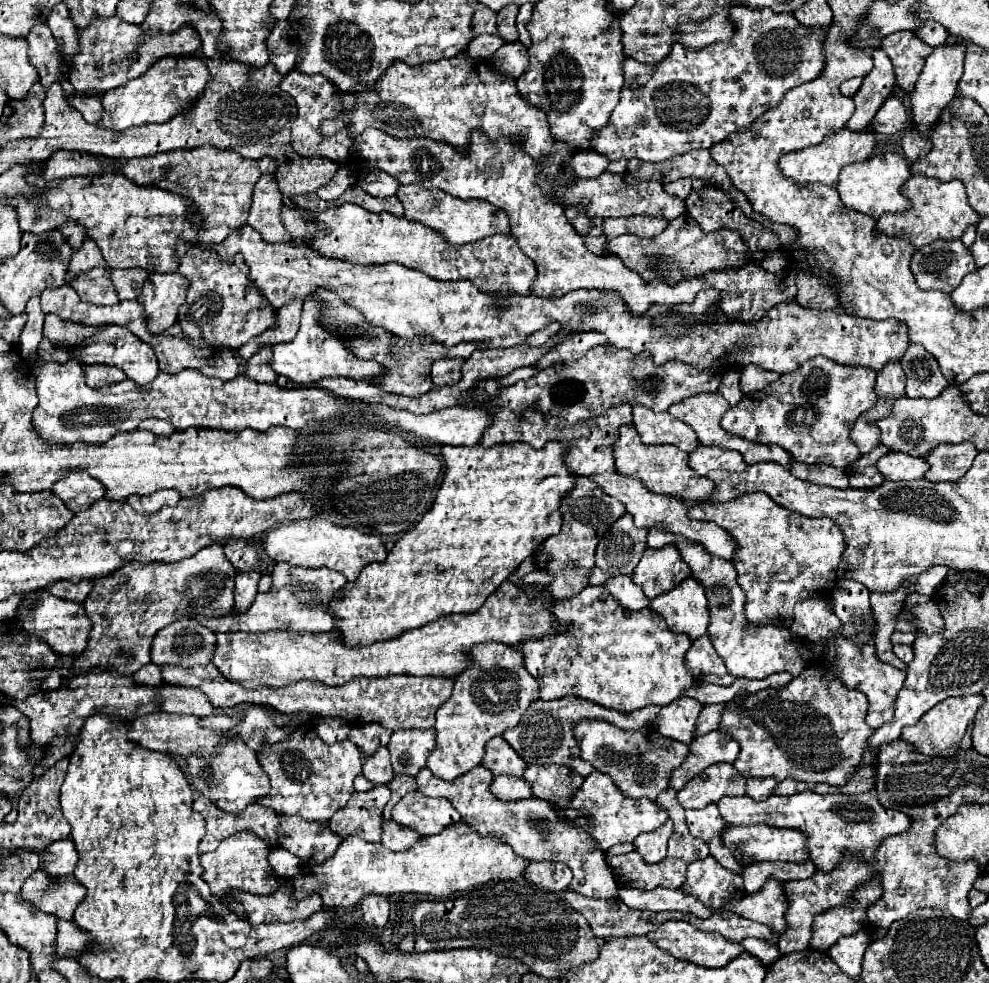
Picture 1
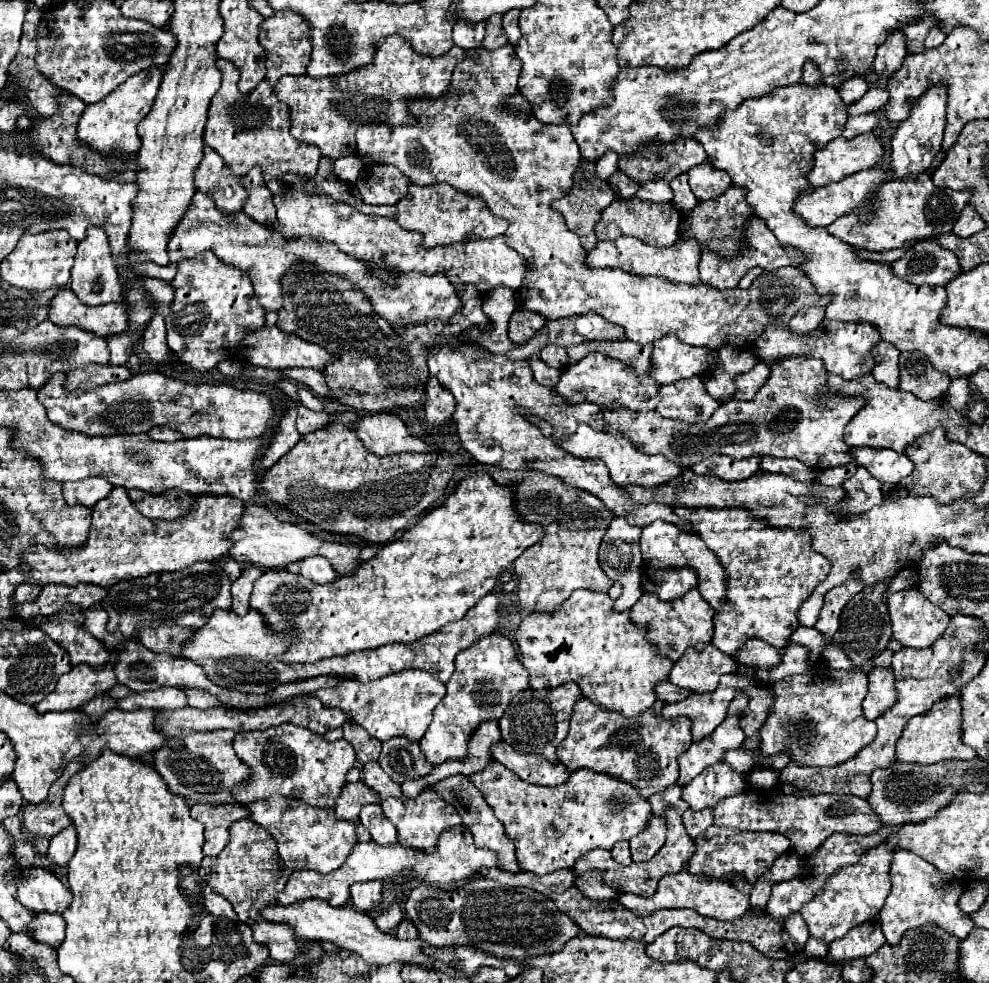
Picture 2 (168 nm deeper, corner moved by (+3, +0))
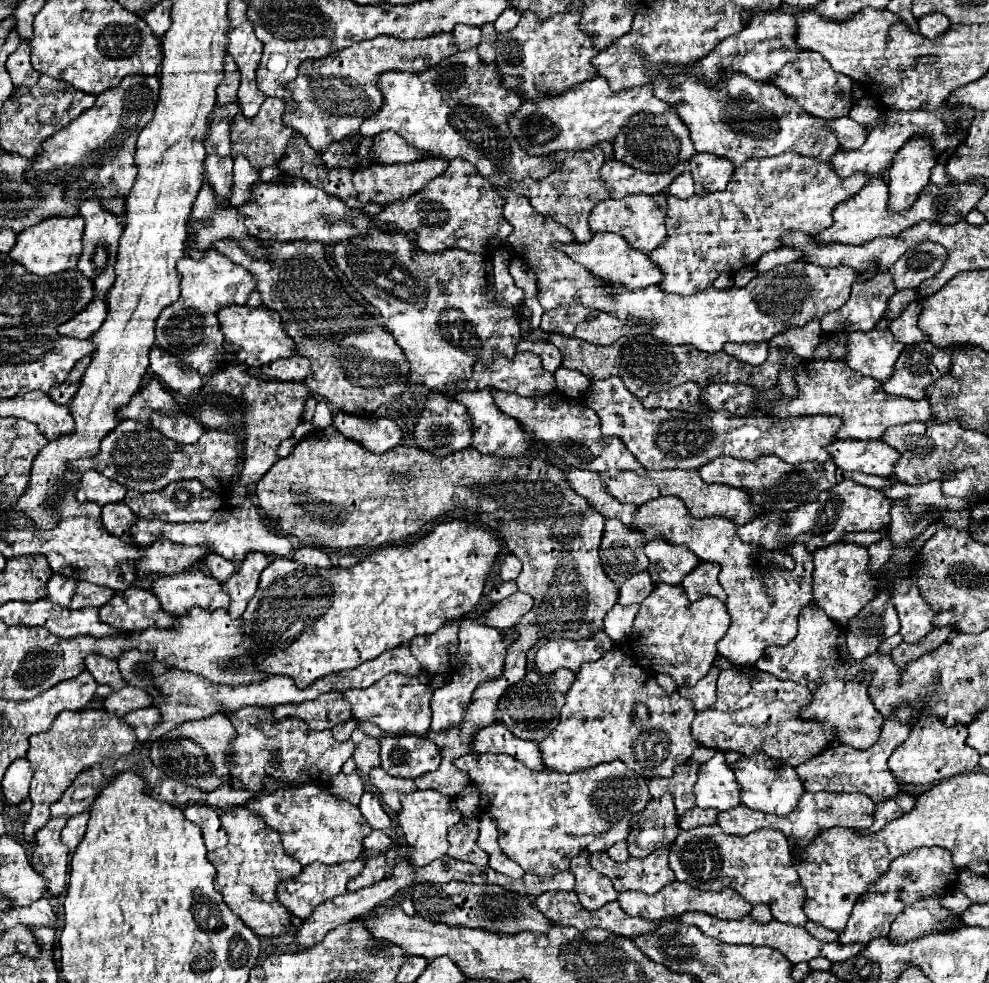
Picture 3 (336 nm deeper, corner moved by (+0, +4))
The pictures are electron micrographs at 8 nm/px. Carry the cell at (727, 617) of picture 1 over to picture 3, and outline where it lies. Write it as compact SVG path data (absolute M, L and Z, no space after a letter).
M653 539L645 543L645 555L649 557L649 575L653 583L665 581L671 585L679 585L687 573L699 563L695 555L687 547L675 547L667 541Z

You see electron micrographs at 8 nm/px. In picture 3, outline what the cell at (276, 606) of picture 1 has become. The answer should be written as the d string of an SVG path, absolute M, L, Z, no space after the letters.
M299 547L293 551L293 561L303 563L303 565L315 565L315 567L331 567L329 555L317 547Z

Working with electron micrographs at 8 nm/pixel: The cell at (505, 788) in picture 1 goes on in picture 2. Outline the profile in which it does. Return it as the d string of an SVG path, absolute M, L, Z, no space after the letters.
M492 761L480 773L470 775L470 781L484 793L486 803L494 809L496 817L504 823L508 837L516 843L516 857L522 871L532 871L536 875L546 875L556 869L570 869L584 853L596 847L612 849L614 843L632 839L634 835L644 831L644 825L652 815L650 803L646 799L640 799L634 787L606 773L596 773L592 769L574 771L570 779L558 787L542 787L520 779L498 761Z

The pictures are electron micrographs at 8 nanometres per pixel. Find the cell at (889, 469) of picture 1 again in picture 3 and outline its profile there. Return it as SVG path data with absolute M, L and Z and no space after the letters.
M833 441L827 445L833 463L845 471L863 471L879 477L893 475L899 453L883 441Z

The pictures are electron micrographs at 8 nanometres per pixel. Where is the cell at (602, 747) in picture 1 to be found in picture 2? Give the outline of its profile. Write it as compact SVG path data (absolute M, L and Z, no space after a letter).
M582 697L572 711L568 737L558 747L558 759L576 769L592 769L598 773L608 773L616 779L632 785L640 797L650 799L654 793L662 793L668 785L678 779L676 759L688 751L692 745L690 721L686 717L664 719L662 715L642 713L640 717L626 719L618 713L606 711Z

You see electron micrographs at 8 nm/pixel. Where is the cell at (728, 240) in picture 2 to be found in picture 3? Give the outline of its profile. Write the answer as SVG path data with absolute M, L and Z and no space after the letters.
M783 153L775 157L745 161L743 165L735 167L735 173L731 175L731 181L727 183L727 189L723 193L709 193L705 197L693 195L685 201L677 197L667 197L667 241L649 253L653 265L657 265L663 273L659 287L665 293L693 295L713 285L719 273L735 273L743 267L755 265L763 253L779 249L783 245L781 237L791 231L817 235L821 229L827 229L831 225L833 209L853 197L867 181L869 175L863 173L853 173L851 177L839 179L839 175L831 169L829 161L821 161L817 157L803 157L797 153Z

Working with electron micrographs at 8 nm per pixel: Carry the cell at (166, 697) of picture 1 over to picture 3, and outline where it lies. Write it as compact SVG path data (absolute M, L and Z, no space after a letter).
M125 685L121 691L109 693L103 699L103 709L115 713L117 717L123 717L131 711L145 709L145 707L151 707L151 695L145 693L145 689L131 687L131 685Z

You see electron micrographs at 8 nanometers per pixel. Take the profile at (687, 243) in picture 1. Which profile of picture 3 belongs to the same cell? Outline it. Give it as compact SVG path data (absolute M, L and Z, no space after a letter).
M615 233L593 235L591 241L587 241L587 243L567 243L567 245L559 243L559 251L567 253L573 261L579 261L597 279L603 279L611 285L623 285L625 289L641 289L641 287L657 285L663 277L661 271L649 261L649 257L645 253L637 253L633 247L629 247L623 241L623 237L619 237Z

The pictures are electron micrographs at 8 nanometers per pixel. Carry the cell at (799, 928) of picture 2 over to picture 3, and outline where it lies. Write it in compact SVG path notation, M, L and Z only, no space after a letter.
M719 825L681 831L669 849L669 867L677 881L691 885L699 891L721 891L725 887L735 889L751 905L765 903L773 917L781 923L805 925L803 911L805 889L793 867L787 837L777 829L757 829L745 837L727 835Z

